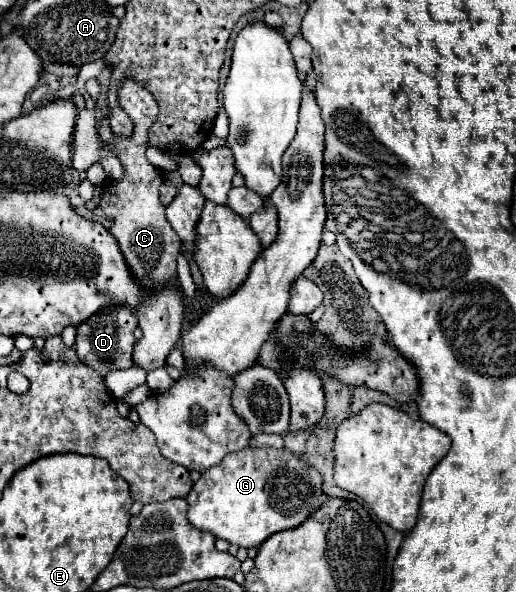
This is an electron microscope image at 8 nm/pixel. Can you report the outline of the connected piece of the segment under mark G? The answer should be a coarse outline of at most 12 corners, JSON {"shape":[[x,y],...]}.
{"shape":[[245,448],[205,470],[187,520],[259,546],[323,502],[287,450]]}

